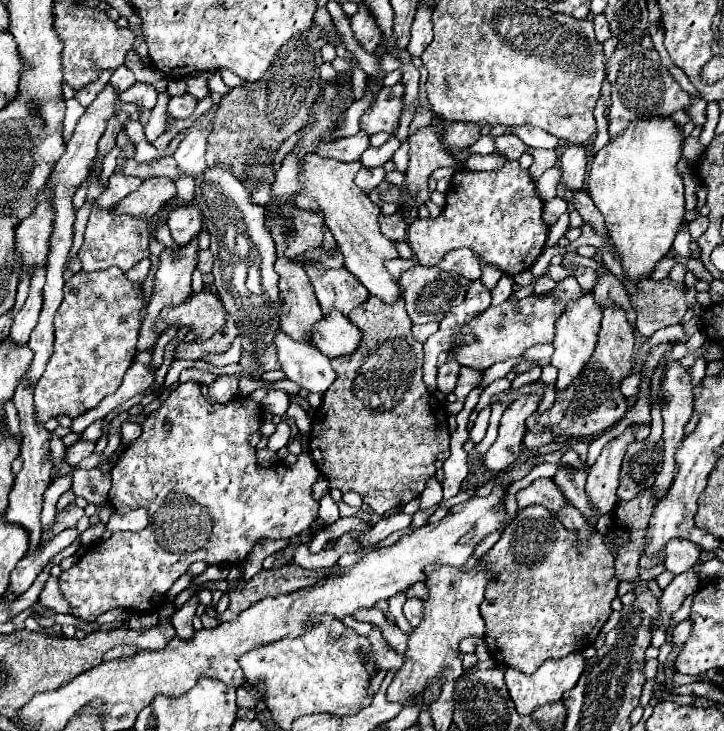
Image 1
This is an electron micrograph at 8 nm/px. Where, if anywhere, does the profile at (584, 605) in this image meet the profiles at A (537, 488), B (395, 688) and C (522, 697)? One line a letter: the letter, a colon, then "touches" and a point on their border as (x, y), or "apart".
A: touches (541, 505)
B: touches (484, 595)
C: touches (542, 663)

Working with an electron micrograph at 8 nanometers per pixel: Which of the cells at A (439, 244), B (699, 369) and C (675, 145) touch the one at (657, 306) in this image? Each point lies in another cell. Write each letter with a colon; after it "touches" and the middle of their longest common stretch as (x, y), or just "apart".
A: touches (538, 257)
B: apart
C: touches (627, 277)

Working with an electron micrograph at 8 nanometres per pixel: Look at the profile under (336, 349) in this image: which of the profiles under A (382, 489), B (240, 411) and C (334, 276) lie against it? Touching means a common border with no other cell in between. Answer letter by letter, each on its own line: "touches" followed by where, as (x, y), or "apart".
A: touches (358, 345)
B: apart
C: touches (338, 311)

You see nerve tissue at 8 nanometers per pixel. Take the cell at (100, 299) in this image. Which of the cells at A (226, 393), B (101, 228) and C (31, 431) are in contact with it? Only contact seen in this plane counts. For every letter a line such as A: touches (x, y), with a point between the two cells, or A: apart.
A: apart
B: touches (105, 269)
C: touches (34, 410)

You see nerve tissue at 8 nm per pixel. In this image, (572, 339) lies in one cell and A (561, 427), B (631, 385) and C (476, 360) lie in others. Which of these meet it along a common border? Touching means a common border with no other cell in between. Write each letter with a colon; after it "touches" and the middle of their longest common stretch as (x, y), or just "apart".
A: touches (590, 356)
B: apart
C: touches (563, 312)

